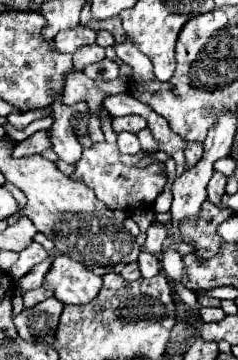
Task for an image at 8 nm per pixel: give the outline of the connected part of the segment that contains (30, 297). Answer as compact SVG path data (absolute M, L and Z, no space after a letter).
M38 287L38 289L32 289L32 291L24 291L22 297L24 297L24 307L32 307L32 305L52 297L52 293L48 289L44 289L44 287Z

